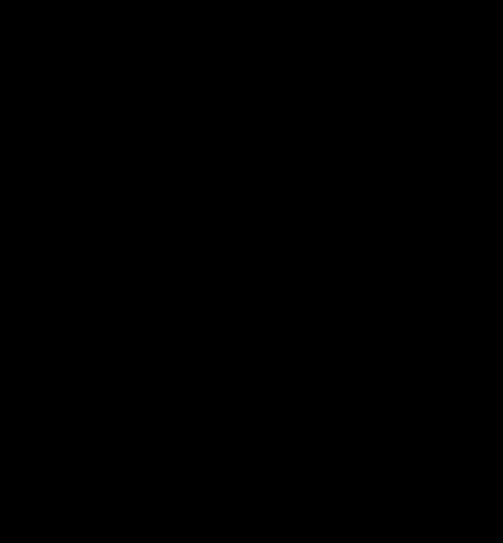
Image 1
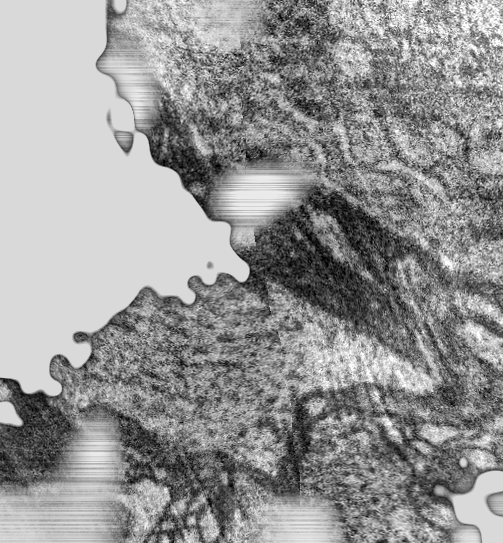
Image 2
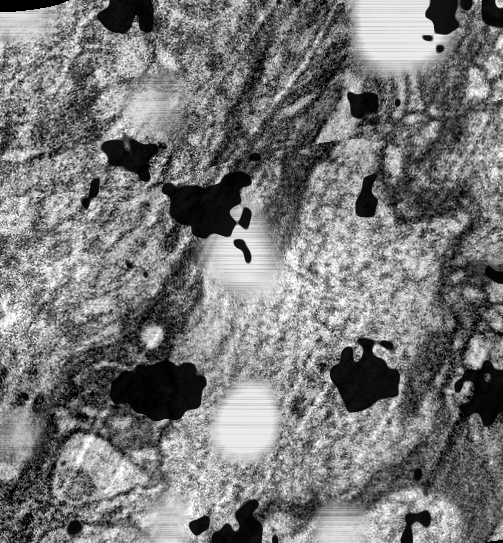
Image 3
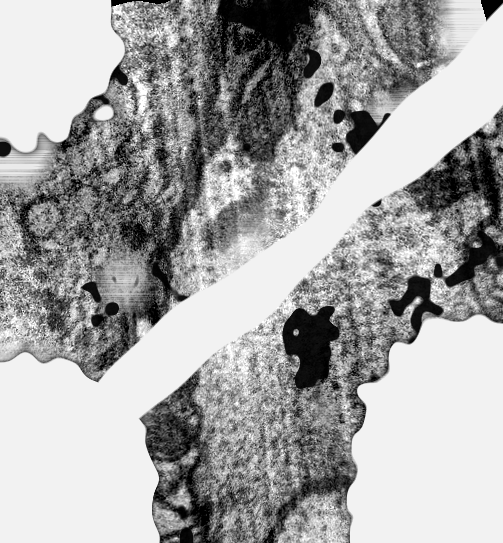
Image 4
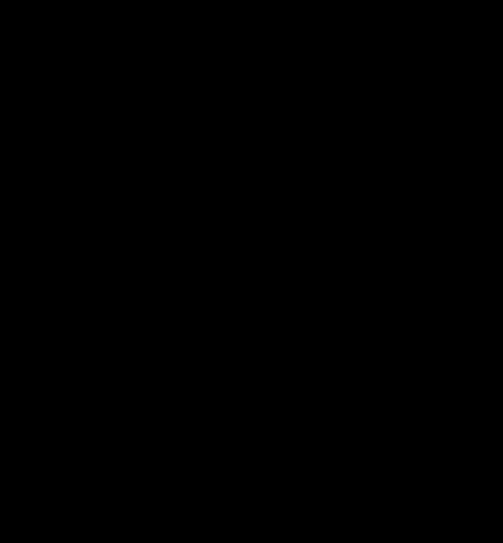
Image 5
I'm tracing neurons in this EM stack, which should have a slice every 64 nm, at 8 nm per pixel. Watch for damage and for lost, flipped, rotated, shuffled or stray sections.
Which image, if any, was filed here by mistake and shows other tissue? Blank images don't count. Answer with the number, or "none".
none

